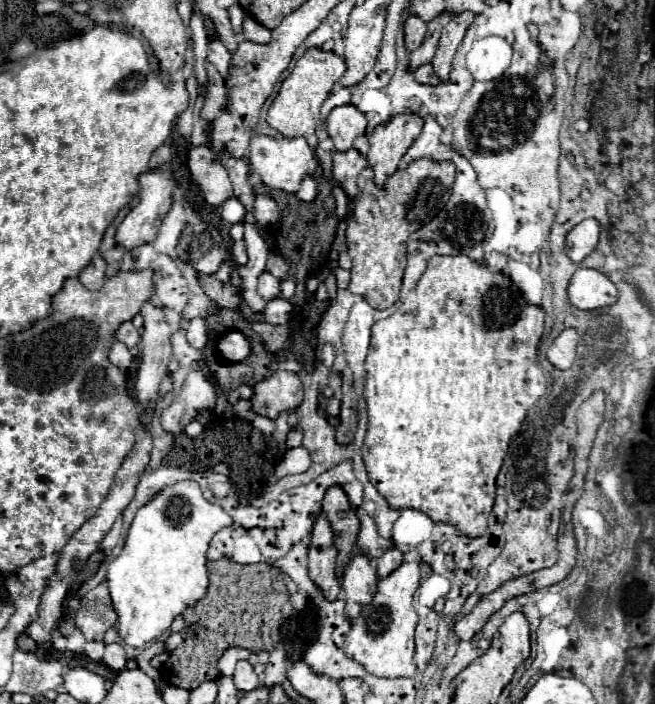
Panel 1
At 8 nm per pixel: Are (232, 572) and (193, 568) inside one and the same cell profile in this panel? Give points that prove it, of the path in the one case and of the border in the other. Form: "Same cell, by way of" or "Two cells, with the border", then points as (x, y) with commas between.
Two cells, with the border (182, 616), (189, 607), (196, 605), (203, 599), (207, 592), (208, 567), (206, 564), (208, 561)

